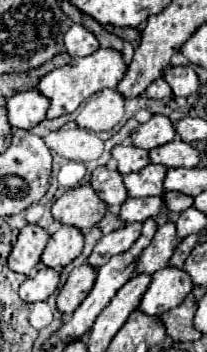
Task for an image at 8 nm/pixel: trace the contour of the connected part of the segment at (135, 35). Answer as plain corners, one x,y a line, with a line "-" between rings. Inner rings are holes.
109,25
105,29
119,35
123,41
133,43
133,45
137,45
137,41
139,41
139,31
135,31
135,29
117,29
117,27
109,27

